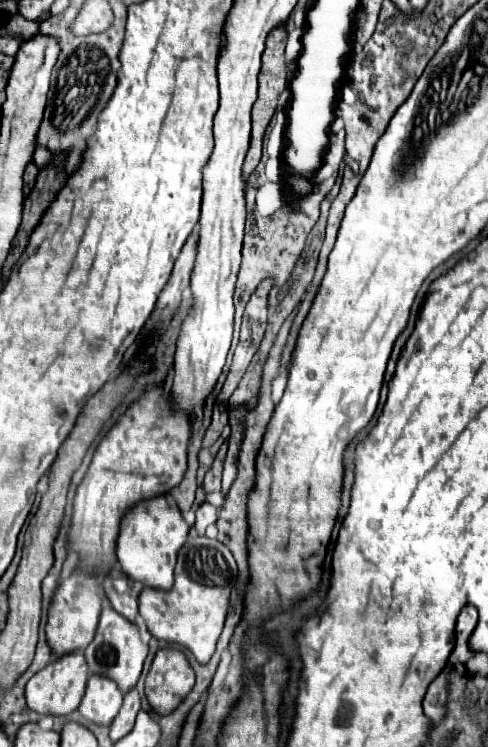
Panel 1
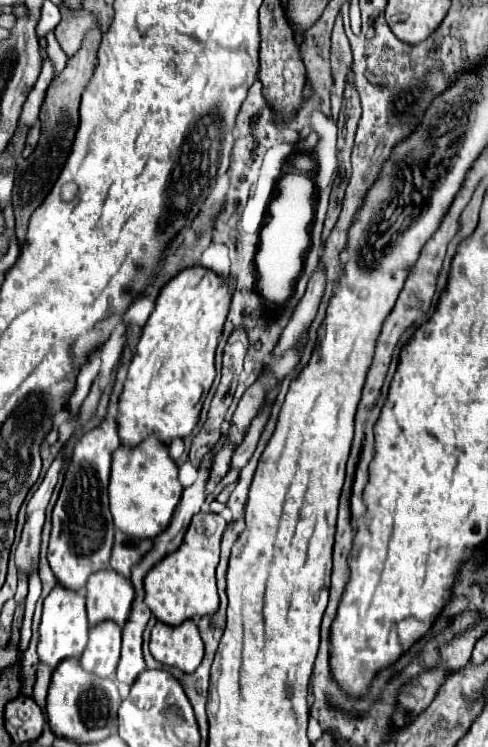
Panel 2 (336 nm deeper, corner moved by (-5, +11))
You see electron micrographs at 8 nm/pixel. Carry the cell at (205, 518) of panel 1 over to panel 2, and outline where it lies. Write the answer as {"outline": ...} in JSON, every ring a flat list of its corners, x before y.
{"outline":[[264,410,258,418,252,420,252,424,250,424,250,428,248,428,242,444,236,448,236,452,234,452,234,456,232,456,232,462,230,462,230,468,232,468,232,470,242,470,242,466,248,464,248,460,252,458,252,454,254,454,254,450,256,450,260,432,262,432,262,428,266,426,266,422,268,422,268,410]]}

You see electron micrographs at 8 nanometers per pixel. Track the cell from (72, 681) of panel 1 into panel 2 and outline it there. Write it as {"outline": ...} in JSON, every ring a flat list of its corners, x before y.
{"outline":[[56,584,56,588,44,600,40,642,38,642,40,662,44,662,54,670,64,658,80,658,86,644,88,644,88,620,86,620,84,596,80,592,68,592,66,588,60,588,60,584]]}

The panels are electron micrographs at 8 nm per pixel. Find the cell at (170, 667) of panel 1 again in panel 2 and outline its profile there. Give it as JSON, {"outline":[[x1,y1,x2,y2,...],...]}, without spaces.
{"outline":[[186,620,180,626,156,622,152,628,150,652,160,664,192,674,204,658,204,644,194,620]]}

